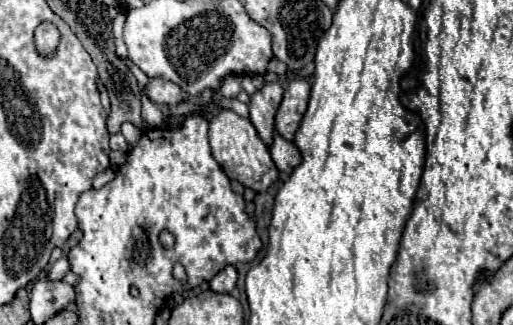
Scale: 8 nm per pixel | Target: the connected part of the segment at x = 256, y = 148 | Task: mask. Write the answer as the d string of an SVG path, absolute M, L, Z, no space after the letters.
M221 109L215 117L209 119L209 143L213 159L221 165L229 179L237 179L241 185L263 193L273 181L277 181L277 167L269 155L267 145L259 139L253 123L245 117L239 117L235 111Z

